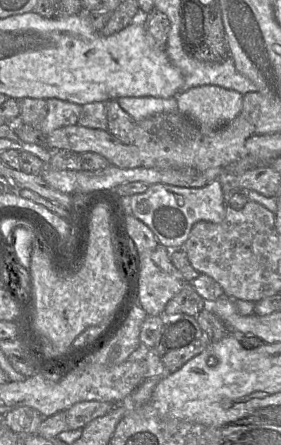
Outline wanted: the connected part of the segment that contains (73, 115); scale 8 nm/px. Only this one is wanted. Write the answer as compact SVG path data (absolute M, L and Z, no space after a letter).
M57 98L46 99L47 114L44 119L35 127L45 136L52 131L78 123L82 106L70 101Z

